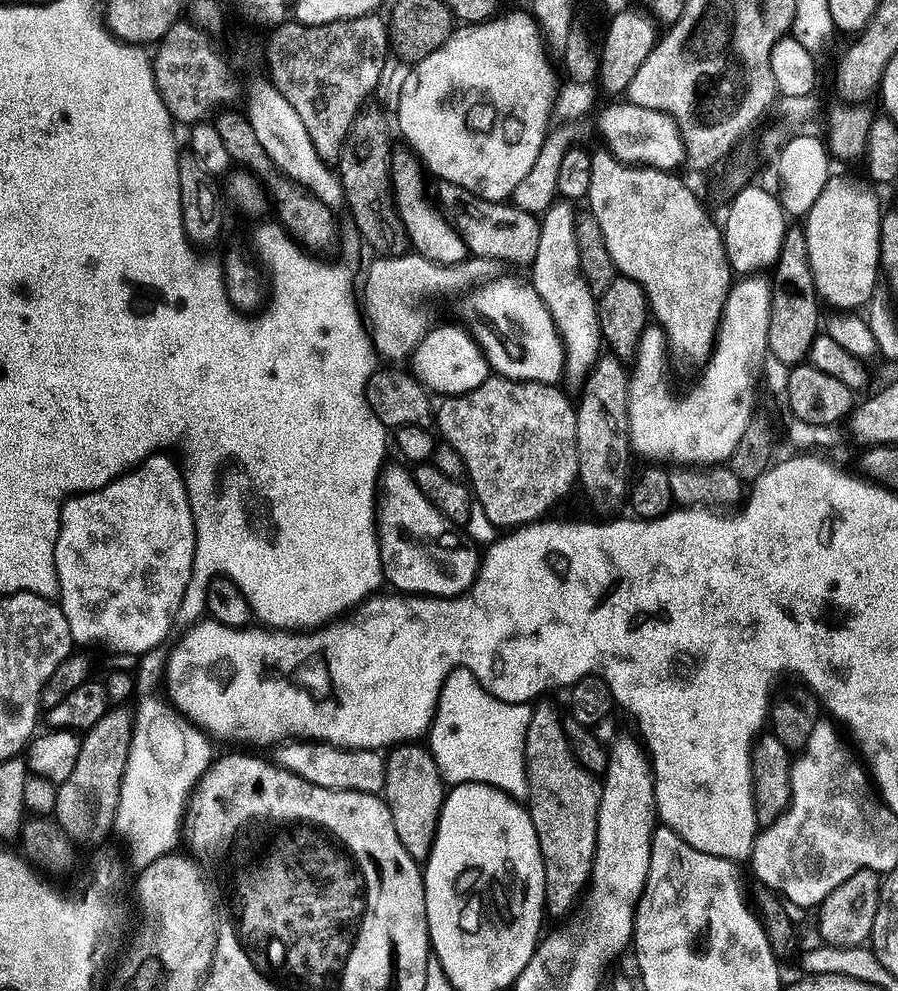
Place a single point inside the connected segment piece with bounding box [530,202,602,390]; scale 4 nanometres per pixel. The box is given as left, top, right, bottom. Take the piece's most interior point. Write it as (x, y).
(557, 274)

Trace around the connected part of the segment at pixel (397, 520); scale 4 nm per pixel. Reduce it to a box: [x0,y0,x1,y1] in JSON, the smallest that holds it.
[376,478,482,600]

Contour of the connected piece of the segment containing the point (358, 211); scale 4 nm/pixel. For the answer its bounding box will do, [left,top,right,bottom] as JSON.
[338,104,410,257]

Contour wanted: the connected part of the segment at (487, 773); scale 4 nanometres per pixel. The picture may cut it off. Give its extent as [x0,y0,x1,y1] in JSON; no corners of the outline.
[430,668,532,802]

